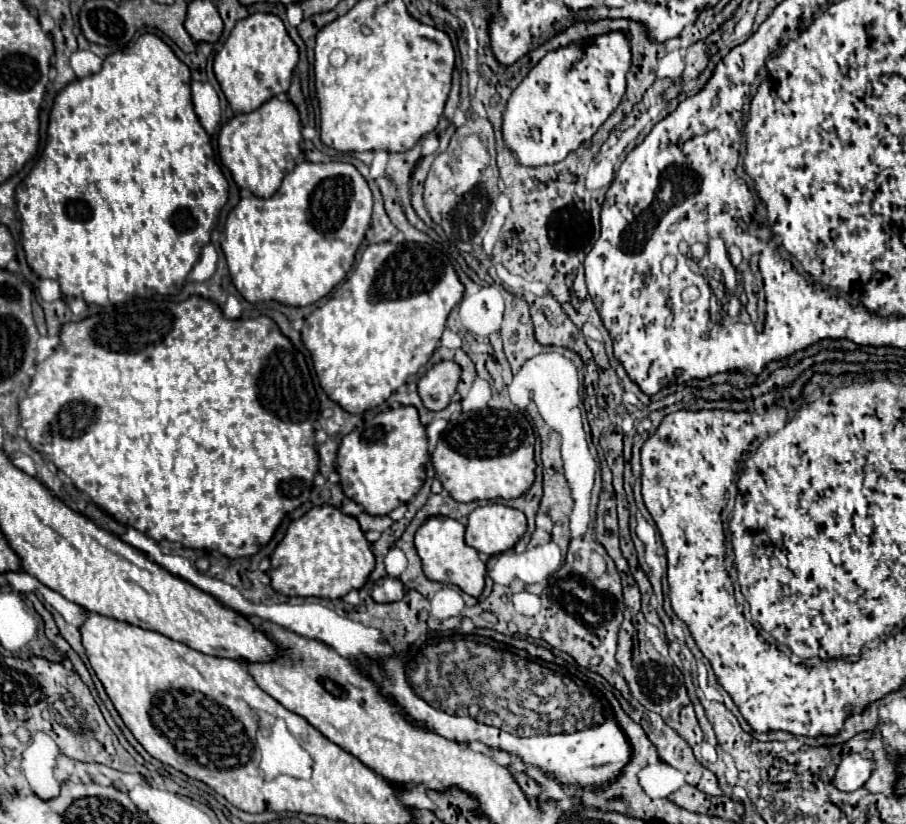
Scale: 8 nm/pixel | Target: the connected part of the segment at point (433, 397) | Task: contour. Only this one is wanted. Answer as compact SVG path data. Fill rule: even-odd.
M440 361L430 371L426 371L426 375L418 381L418 395L424 407L430 411L444 409L456 393L458 379L460 367L452 361Z

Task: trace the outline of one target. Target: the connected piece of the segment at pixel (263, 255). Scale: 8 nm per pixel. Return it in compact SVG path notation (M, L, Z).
M304 161L288 173L276 195L270 199L246 197L228 215L222 251L228 261L232 283L250 301L278 301L290 307L306 307L326 297L344 277L354 261L356 249L370 227L372 193L364 177L350 163L310 163Z

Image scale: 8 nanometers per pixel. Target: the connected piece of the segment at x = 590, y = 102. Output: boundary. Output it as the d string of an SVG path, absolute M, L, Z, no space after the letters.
M624 33L594 37L582 49L568 45L550 51L512 91L502 115L504 143L518 163L524 167L554 165L588 141L622 101L630 57Z

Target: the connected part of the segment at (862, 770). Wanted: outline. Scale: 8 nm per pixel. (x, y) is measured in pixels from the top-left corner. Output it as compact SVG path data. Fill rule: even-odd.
M850 753L838 765L834 785L840 791L856 791L858 787L862 787L868 781L870 771L872 771L872 761L870 759L866 759L862 755L856 755L856 753Z

